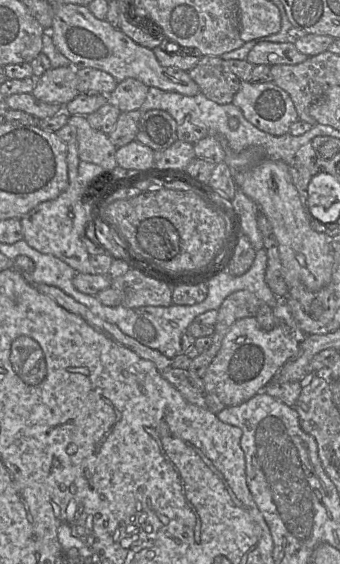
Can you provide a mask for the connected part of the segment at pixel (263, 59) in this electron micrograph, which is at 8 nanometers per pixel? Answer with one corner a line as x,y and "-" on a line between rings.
259,42
248,53
246,60
253,66
276,64
296,65
307,60
292,42

